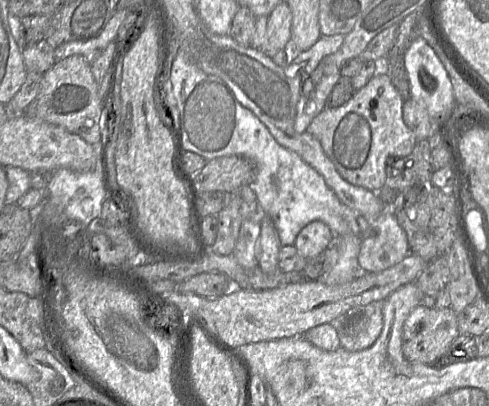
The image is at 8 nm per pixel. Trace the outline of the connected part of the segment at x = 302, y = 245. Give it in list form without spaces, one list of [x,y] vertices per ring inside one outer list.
[[[312,221],[298,233],[294,246],[305,259],[310,259],[322,253],[333,238],[328,225],[322,221]]]

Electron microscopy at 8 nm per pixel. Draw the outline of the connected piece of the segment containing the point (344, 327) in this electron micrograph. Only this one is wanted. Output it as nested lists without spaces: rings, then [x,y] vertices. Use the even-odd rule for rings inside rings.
[[[373,302],[358,311],[354,311],[350,314],[346,320],[336,320],[327,324],[334,324],[338,337],[340,340],[340,346],[348,351],[361,351],[374,344],[379,337],[382,327],[382,303]]]

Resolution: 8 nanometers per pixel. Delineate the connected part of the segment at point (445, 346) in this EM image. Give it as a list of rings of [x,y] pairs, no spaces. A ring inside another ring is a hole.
[[[419,304],[404,321],[402,351],[409,361],[432,365],[446,353],[459,334],[456,314],[450,307],[435,309]]]

